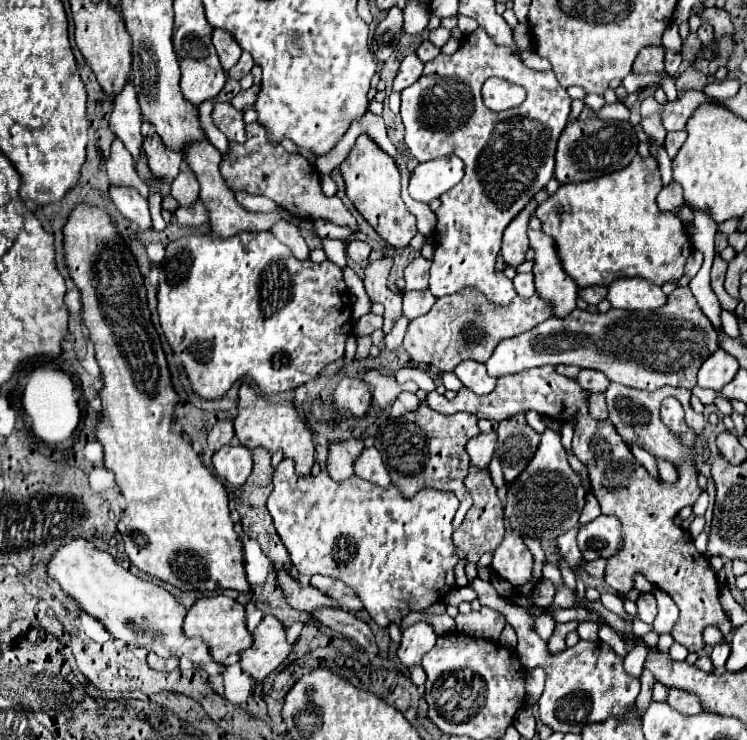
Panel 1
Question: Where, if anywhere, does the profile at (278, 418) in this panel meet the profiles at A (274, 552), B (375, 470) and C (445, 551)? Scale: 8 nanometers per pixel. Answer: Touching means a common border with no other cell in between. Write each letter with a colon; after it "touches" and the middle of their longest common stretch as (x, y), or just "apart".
A: touches (262, 449)
B: apart
C: touches (295, 469)

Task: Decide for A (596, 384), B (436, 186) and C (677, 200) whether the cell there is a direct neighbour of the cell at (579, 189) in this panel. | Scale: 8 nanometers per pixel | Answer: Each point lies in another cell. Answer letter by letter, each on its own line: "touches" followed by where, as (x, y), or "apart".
A: apart
B: apart
C: touches (657, 205)

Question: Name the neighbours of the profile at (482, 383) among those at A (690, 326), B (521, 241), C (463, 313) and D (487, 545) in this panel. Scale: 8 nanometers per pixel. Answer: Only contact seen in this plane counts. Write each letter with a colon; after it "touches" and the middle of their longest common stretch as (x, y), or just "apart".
A: touches (489, 374)
B: apart
C: touches (468, 359)
D: apart

